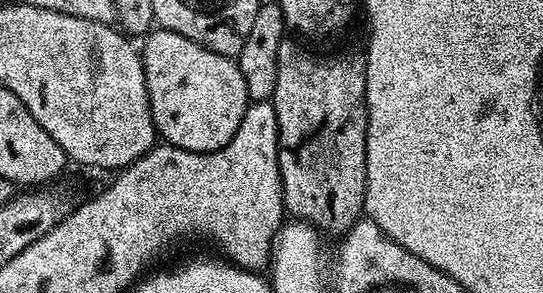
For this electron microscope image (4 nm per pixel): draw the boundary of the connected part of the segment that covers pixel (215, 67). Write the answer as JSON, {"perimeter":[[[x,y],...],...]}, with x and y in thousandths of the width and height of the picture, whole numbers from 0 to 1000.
{"perimeter":[[[300,99],[282,102],[263,147],[269,304],[289,464],[308,498],[344,515],[414,502],[438,454],[460,348],[440,212]]]}

